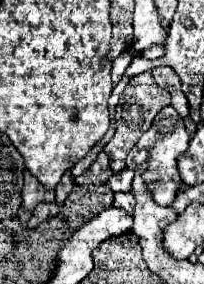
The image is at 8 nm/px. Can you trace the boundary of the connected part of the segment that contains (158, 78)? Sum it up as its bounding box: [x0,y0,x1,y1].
[152,67,180,91]

